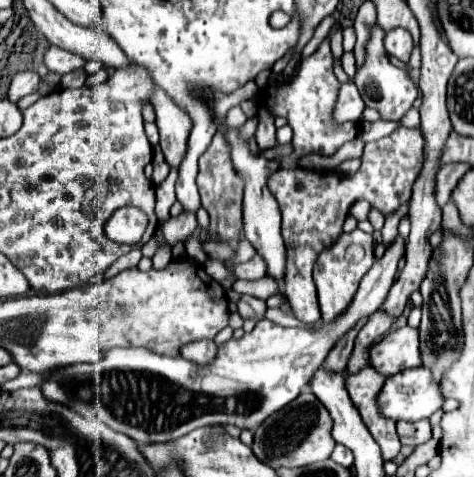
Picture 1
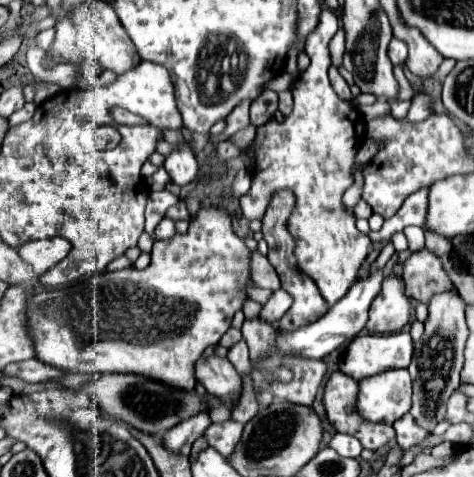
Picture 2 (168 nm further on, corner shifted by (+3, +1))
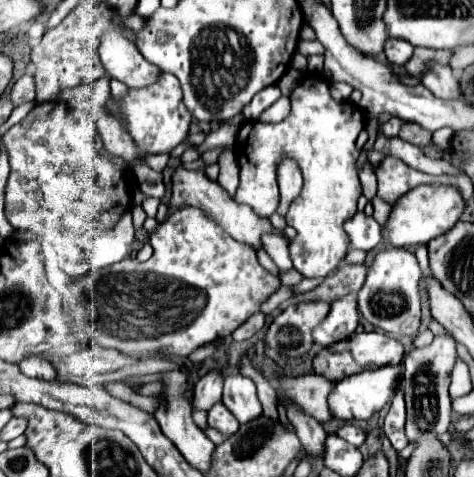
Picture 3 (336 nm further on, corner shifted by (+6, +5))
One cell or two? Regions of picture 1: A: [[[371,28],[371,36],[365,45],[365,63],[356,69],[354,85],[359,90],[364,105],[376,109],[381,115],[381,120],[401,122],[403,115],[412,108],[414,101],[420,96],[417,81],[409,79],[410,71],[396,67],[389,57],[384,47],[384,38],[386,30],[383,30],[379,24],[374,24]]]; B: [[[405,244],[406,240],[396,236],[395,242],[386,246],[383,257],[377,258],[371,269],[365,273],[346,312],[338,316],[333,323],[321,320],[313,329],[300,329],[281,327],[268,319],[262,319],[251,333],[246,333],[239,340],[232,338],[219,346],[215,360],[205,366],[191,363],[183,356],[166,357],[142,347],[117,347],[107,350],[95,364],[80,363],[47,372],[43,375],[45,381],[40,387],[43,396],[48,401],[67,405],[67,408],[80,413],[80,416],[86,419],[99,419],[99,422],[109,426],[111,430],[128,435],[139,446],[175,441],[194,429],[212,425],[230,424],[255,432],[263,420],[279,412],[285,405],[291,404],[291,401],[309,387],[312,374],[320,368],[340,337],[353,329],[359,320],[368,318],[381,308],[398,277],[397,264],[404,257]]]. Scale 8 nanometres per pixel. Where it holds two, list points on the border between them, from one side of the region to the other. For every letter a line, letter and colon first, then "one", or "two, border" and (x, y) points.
A: one
B: one

